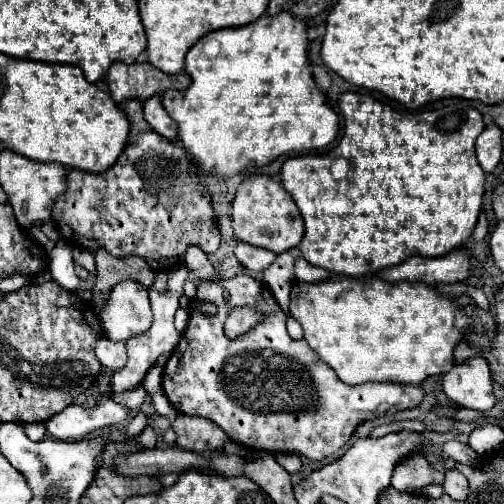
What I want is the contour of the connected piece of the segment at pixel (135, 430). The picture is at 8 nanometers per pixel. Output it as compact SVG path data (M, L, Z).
M138 413L138 415L132 419L130 427L128 427L128 435L130 435L130 437L136 437L136 435L140 435L140 431L142 431L146 425L148 425L148 419L146 419L146 415L144 415L144 413Z

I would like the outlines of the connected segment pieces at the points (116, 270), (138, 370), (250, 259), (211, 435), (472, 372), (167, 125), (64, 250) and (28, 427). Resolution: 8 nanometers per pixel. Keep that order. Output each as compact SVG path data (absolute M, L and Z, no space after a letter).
M96 249L94 251L96 257L96 279L94 279L94 287L92 287L92 305L94 307L102 307L102 301L108 297L108 291L124 279L136 279L138 283L150 287L154 281L154 273L152 269L144 263L144 259L140 257L124 257L124 259L114 259L112 255L108 255L108 251L104 249Z
M180 267L178 271L174 271L174 273L170 275L168 291L166 291L166 293L158 293L158 291L150 289L150 305L152 305L154 321L152 321L152 325L150 325L150 331L140 333L140 335L136 335L136 337L130 337L130 339L126 341L128 363L126 363L126 367L122 367L120 371L114 371L112 381L110 381L112 393L136 389L136 387L144 381L148 369L156 363L156 359L158 359L162 353L172 353L174 347L178 345L180 333L174 329L174 313L176 313L176 309L178 309L178 299L182 297L182 285L184 285L184 281L186 281L188 277L190 277L188 269L186 269L186 267Z
M240 241L234 245L234 255L246 269L250 269L254 273L264 271L276 259L276 253L258 249L258 247L250 247L248 243L240 243Z
M178 415L172 427L176 431L176 445L186 451L216 451L228 443L228 435L208 419Z
M482 356L472 357L464 363L454 365L442 377L442 387L454 403L466 409L490 411L496 405L490 369Z
M152 97L144 101L144 119L148 125L162 137L166 139L176 139L176 123L168 117L168 113L162 107L160 97Z
M58 241L56 247L48 253L48 271L56 283L60 283L68 291L76 291L80 287L78 275L74 271L74 261L72 261L72 249L68 243Z
M26 423L24 431L26 431L28 439L40 441L44 437L44 433L46 433L46 427L44 427L44 423Z

